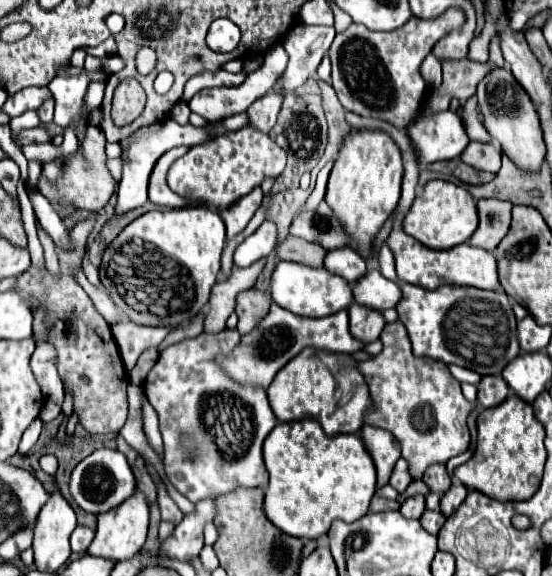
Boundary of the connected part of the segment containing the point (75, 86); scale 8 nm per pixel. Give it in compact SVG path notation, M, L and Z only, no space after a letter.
M73 76L73 78L53 78L49 82L49 90L55 98L55 118L53 122L59 128L67 128L73 120L81 116L81 104L85 90L89 86L87 76Z

